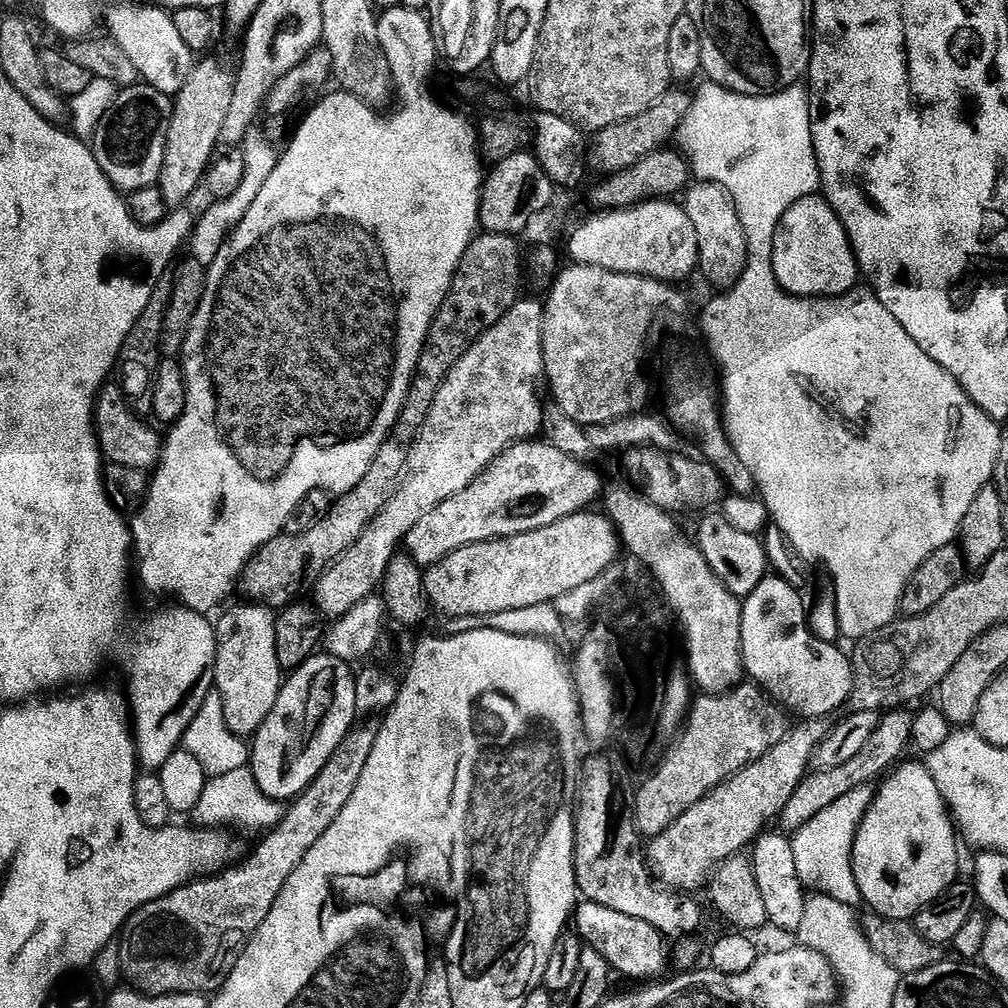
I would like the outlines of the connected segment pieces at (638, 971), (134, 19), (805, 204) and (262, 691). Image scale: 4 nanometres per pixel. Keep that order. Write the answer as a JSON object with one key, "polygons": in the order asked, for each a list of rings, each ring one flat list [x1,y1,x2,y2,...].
{"polygons":[[[584,902,575,909,574,928,581,941,589,947,596,948,602,958,612,967,613,973,629,976,632,980,648,982,670,964,670,948,667,948,666,937,639,918,630,918,606,906]],[[132,4,129,8,120,8,112,16,111,39,134,62,134,66,140,71,141,77,159,92,175,97,176,93,182,90,186,78,192,72,194,63,194,53,188,49,186,42,178,35,178,30,174,27,171,15,165,9,152,4]],[[821,195,799,199,779,220,772,243,772,272,780,288,792,296,840,296,857,287,856,255,841,220]],[[255,602,243,603,237,608,230,609,220,621,218,619,215,621,216,682,214,688,220,693,222,706,226,710,226,726,230,726,230,730,235,736,252,738,262,726,262,722,266,722,270,710,274,710,274,702,278,702,282,669,278,662,278,650,274,650,276,618,273,609]]]}

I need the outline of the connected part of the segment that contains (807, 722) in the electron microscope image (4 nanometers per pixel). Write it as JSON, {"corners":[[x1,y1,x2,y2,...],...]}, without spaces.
{"corners":[[824,718,805,719,801,723,804,725,793,727,778,746,735,772,710,794,694,802,670,827,651,837,652,845,646,848,647,863,660,871,659,883,678,893,695,893,695,888,705,883,717,864,743,853,775,816,783,817,786,802,790,802,794,790,809,775,808,763,813,763,818,747,829,734,828,723]]}

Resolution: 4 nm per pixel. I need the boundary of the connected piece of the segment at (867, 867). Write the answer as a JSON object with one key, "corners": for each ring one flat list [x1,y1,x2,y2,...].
{"corners":[[901,763,879,785,880,789,875,789,872,804,868,807,864,821,856,829,852,869,858,882,861,901,865,905,868,903,872,907,869,909,875,915,885,916,891,920,911,921,923,908,930,906,930,902,934,902,938,894,945,892,951,884,957,883,959,876,956,875,960,872,960,848,956,845,958,832,954,827,950,809,945,804,930,770,923,763,903,764]]}

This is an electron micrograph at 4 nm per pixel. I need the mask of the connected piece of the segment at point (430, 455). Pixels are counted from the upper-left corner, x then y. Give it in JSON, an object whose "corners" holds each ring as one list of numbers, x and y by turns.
{"corners":[[521,298,516,301,516,305,511,308,501,320,495,324,490,330,486,330,478,338,478,342,474,342,474,346,464,357,454,366,454,370,450,370,448,377,442,382,442,386,438,390,438,398,434,398,434,406,430,406,430,414,426,418,426,426,422,426,422,430,418,434,418,438,414,442,414,446,410,450,410,458,406,458,406,466,404,467,404,475,400,478,400,485,396,488,396,493,390,498,390,502,386,502,386,506,382,510,382,514,378,514,378,518,374,518,374,522,370,522,370,526,362,534,362,538,358,538,358,542,354,542,354,546,350,546,350,550,346,550,346,554,342,554,342,558,338,558,329,566,322,574,322,578,314,585,314,593,316,592,315,607,319,608,325,617,335,618,346,614,346,610,350,610,365,600,366,597,373,595,381,587,381,580,386,574,387,566,393,557,397,555,398,545,401,545,407,536,408,531,414,526,418,526,418,521,425,514,430,514,430,510,434,510,434,506,438,506,442,502,446,502,446,498,454,498,454,494,458,494,462,490,466,490,476,481,477,478,485,470,496,461,501,454,514,444,531,441,533,438,541,435,544,426,544,414,546,404,540,401,540,388,542,392,542,381,544,380,544,351,542,350,542,326,544,325,544,304,541,301,527,300]]}

